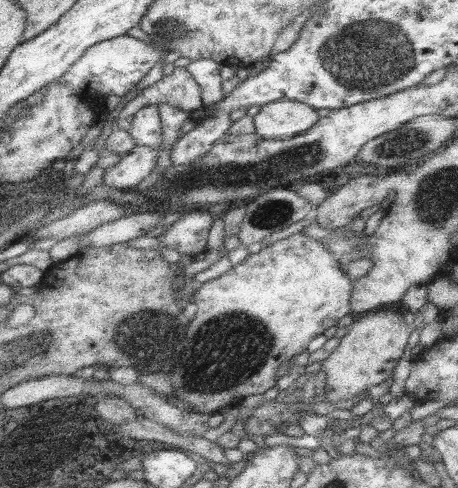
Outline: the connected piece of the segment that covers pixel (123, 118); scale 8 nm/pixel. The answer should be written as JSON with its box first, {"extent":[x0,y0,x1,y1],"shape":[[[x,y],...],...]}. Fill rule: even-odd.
{"extent":[115,67,203,131],"shape":[[[176,67],[168,75],[142,90],[142,93],[130,99],[124,105],[123,110],[115,118],[116,126],[128,131],[133,116],[138,109],[148,105],[168,104],[174,108],[182,108],[184,112],[195,111],[203,106],[200,98],[200,88],[184,67]]]}

